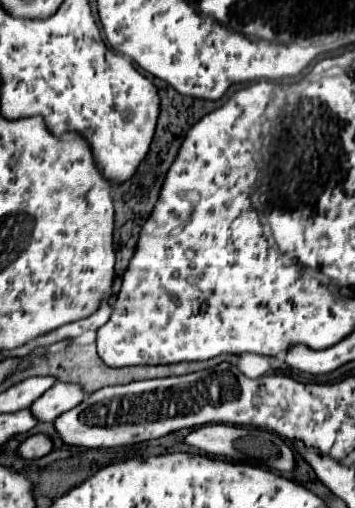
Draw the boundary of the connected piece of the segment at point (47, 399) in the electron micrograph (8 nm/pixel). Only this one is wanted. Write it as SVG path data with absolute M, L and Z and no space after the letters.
M58 383L50 387L42 397L36 399L34 405L30 405L30 413L34 413L34 419L38 423L54 421L64 411L70 411L84 399L84 393L78 385L72 383Z

